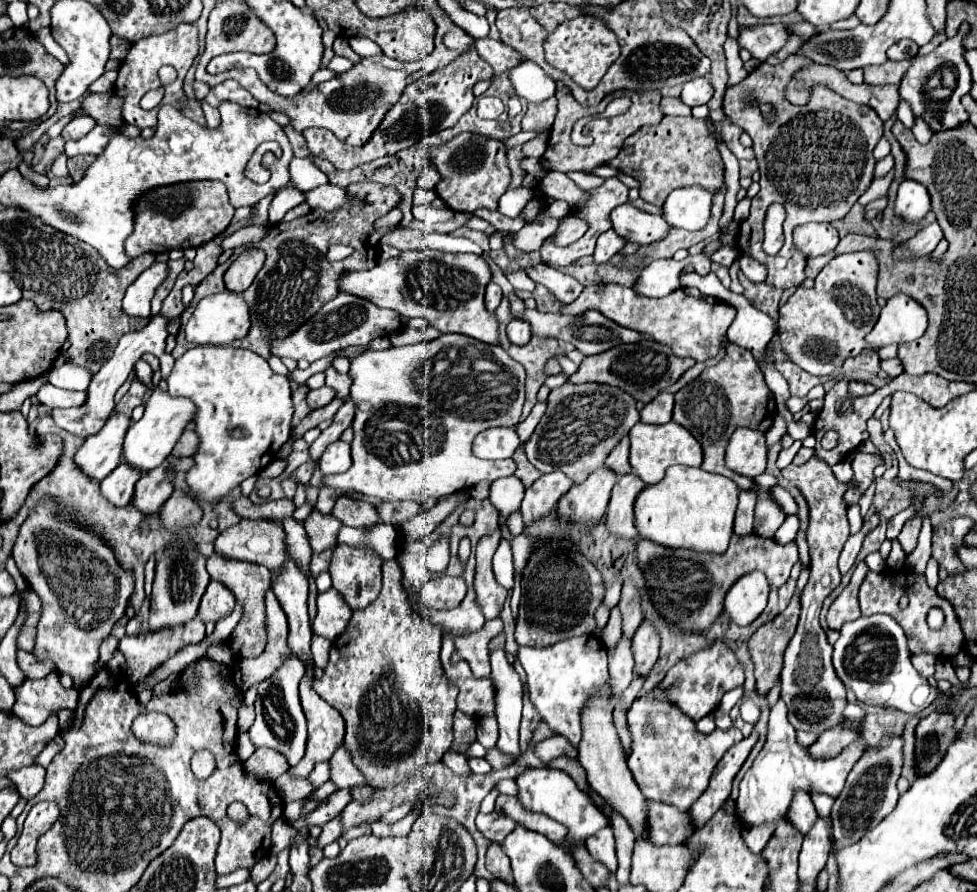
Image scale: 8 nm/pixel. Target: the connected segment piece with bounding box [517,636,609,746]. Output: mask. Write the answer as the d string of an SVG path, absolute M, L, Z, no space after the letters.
M579 636L547 648L519 648L517 660L527 672L531 702L535 704L543 722L547 722L551 730L565 736L573 746L577 746L581 738L579 718L583 702L587 702L587 698L591 698L595 690L601 690L609 678L605 646L595 640L595 636Z

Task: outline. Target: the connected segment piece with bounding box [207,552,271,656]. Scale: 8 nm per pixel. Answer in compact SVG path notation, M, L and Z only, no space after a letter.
M213 552L207 560L207 570L213 580L225 584L235 598L243 604L243 616L229 636L229 648L237 656L259 656L265 650L267 644L267 626L265 626L265 594L271 588L271 572L265 566L251 564L251 562L241 562L241 560L231 560L225 558L217 552Z

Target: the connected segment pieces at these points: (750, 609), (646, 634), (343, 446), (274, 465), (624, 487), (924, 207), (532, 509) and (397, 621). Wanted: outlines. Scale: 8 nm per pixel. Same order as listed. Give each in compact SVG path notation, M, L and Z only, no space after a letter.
M763 572L739 578L725 596L725 614L739 626L749 626L767 606L769 582Z
M643 620L633 634L633 654L635 654L635 674L647 676L659 656L659 634L649 620Z
M337 440L327 446L323 456L319 458L319 468L323 474L337 474L351 466L351 452L349 444L343 440Z
M277 458L277 460L273 460L273 462L259 474L259 478L277 478L277 476L283 474L285 468L287 468L287 462L285 462L283 458Z
M629 472L629 474L619 474L617 484L611 492L611 500L607 506L607 528L613 534L619 534L619 538L635 538L637 528L635 528L635 518L633 518L633 504L639 492L645 488L645 482Z
M905 180L899 186L897 200L895 200L895 210L905 222L919 222L925 218L929 212L931 202L929 202L929 192L925 186L921 186L915 180Z
M559 470L551 472L551 474L543 474L525 492L525 498L521 504L523 520L535 522L535 520L543 518L572 485L573 482Z
M395 558L387 560L383 564L383 590L379 598L367 610L353 612L345 632L333 640L323 676L313 680L315 692L343 716L345 746L353 756L353 764L373 788L389 788L413 778L427 762L441 760L453 742L453 712L459 691L445 679L439 659L443 630L411 608L401 580L399 562Z

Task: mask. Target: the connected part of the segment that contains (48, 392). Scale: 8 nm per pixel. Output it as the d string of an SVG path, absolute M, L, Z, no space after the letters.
M43 384L37 390L37 400L39 404L47 408L71 408L83 405L87 399L86 391L59 390L51 384Z

